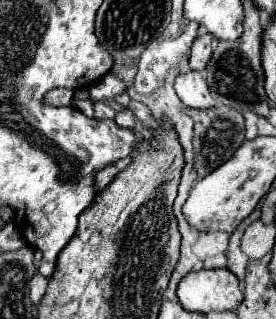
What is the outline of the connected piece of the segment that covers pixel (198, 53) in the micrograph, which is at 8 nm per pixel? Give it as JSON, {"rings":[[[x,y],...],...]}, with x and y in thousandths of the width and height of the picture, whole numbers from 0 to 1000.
{"rings":[[[764,103],[707,116],[707,135],[699,135],[692,172],[685,172],[692,216],[736,216],[750,204],[750,191],[764,185],[764,129],[772,129]]]}

